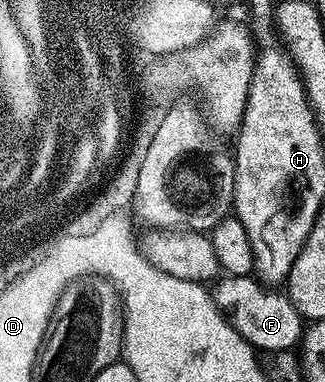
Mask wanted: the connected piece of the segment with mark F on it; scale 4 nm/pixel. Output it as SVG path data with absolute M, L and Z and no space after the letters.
M226 276L217 281L216 290L213 291L213 297L216 305L225 315L230 316L230 321L240 335L245 338L249 344L260 352L275 353L279 351L289 351L293 349L303 338L305 333L304 318L296 310L294 303L289 296L279 289L270 287L255 277L249 276Z

